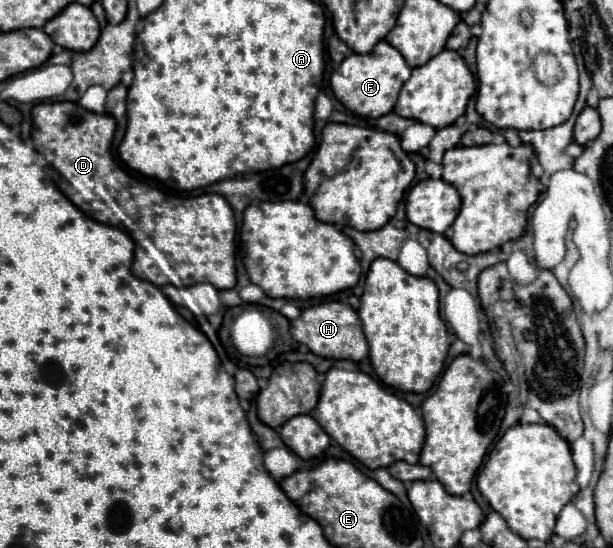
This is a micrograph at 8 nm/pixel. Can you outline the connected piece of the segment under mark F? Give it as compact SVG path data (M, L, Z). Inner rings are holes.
M386 40L378 42L376 48L370 54L350 54L340 68L332 74L330 78L330 86L334 96L352 112L360 114L360 116L368 116L368 118L378 118L384 116L388 112L392 112L396 100L398 100L398 92L402 88L402 84L410 78L412 68L406 64L404 56L390 46Z

